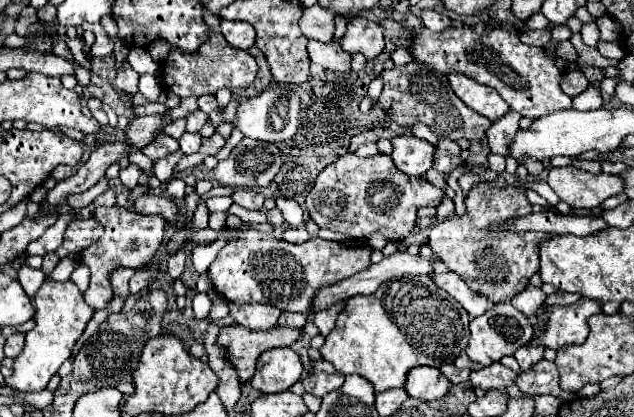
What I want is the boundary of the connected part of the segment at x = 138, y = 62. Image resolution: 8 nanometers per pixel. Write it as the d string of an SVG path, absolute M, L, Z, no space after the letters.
M130 48L128 54L128 64L132 64L132 70L138 74L156 74L158 64L152 60L146 48Z

